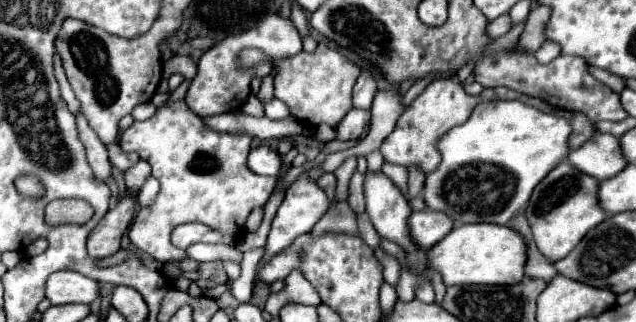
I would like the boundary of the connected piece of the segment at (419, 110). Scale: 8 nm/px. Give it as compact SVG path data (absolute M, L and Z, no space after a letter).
M435 79L431 81L425 91L403 111L403 115L397 119L397 125L391 135L381 145L381 155L389 163L397 163L403 167L409 165L419 165L425 173L435 171L441 163L441 155L437 149L437 141L441 135L447 133L447 129L453 129L455 125L461 125L463 121L469 119L473 107L481 99L491 99L493 93L487 89L479 97L471 97L465 93L463 85L457 79Z

